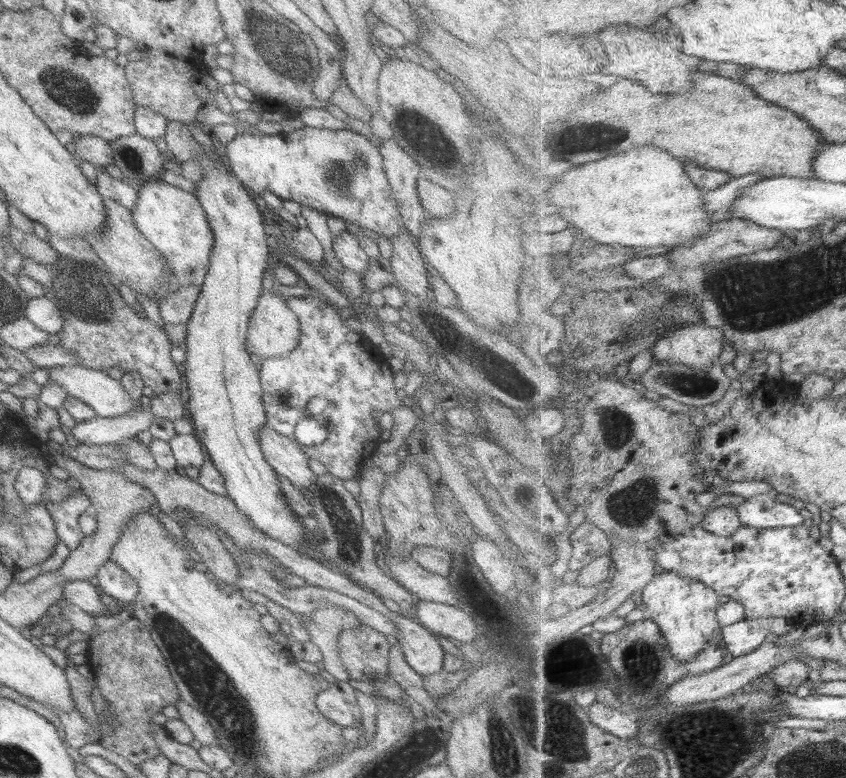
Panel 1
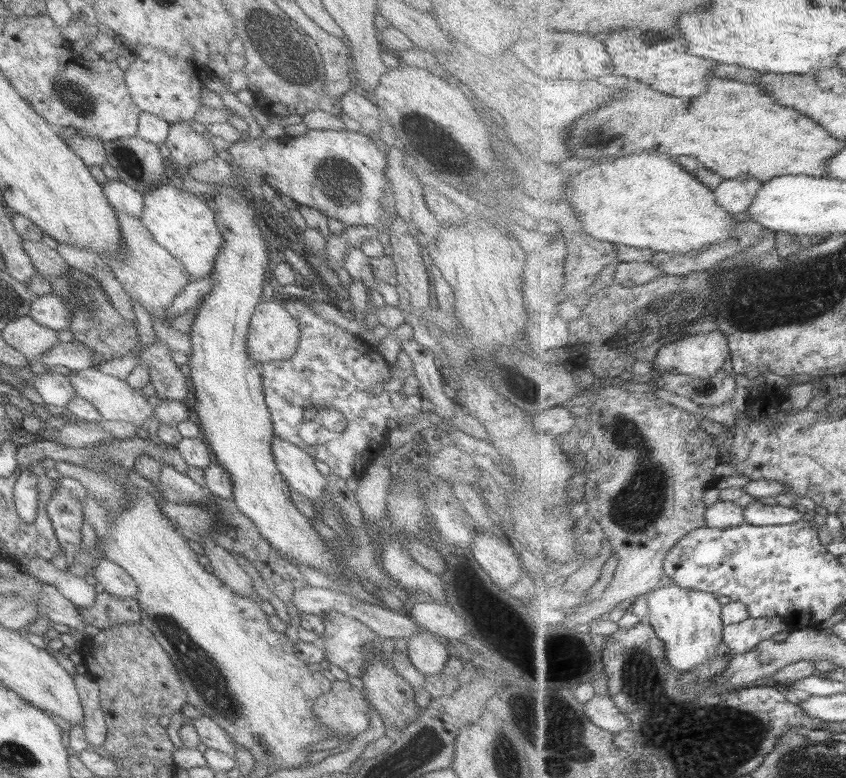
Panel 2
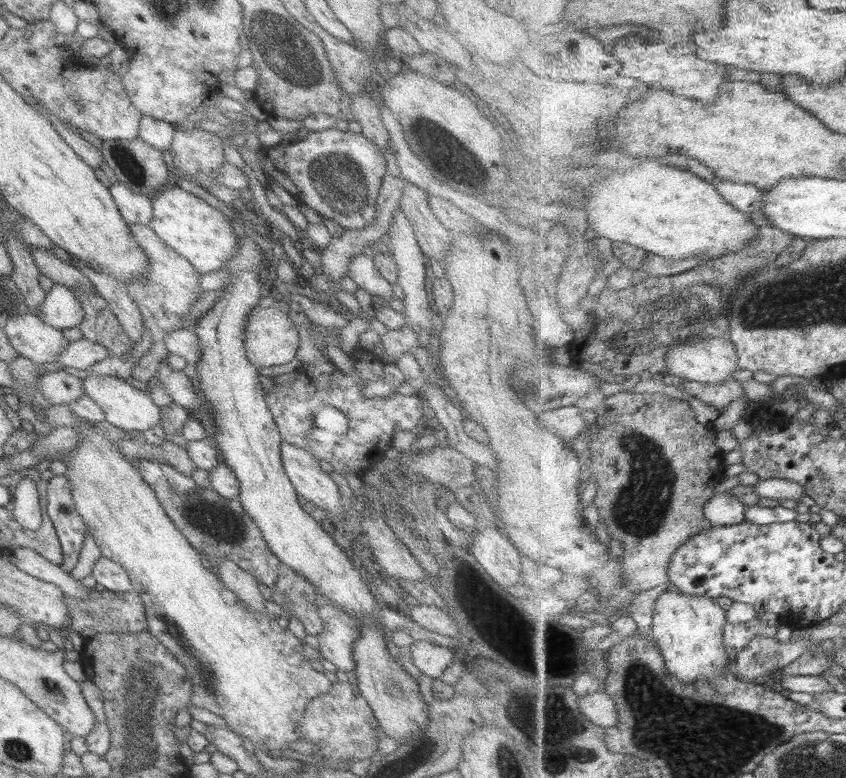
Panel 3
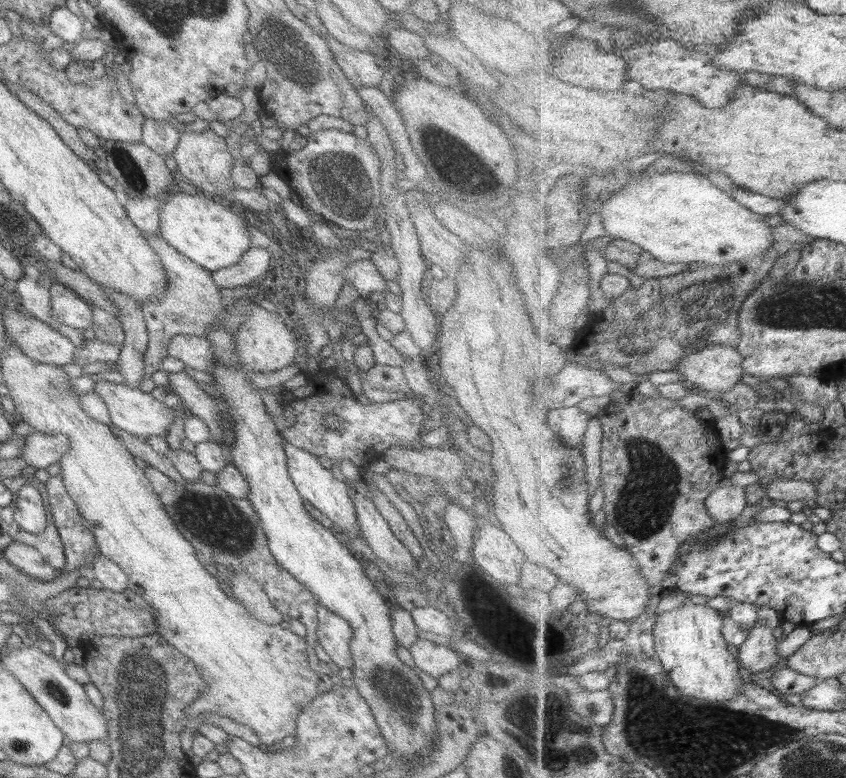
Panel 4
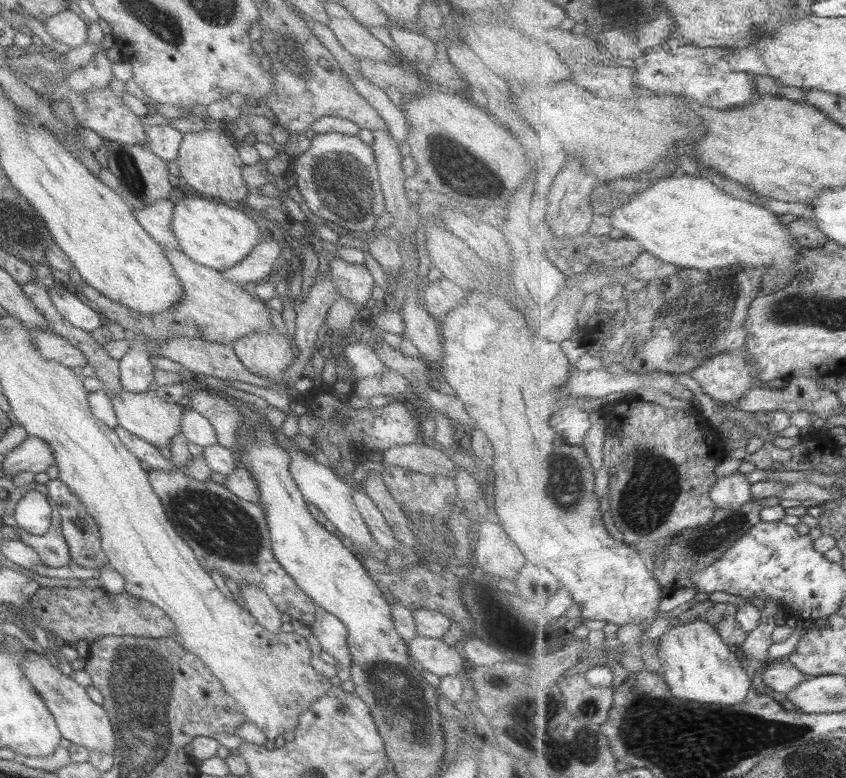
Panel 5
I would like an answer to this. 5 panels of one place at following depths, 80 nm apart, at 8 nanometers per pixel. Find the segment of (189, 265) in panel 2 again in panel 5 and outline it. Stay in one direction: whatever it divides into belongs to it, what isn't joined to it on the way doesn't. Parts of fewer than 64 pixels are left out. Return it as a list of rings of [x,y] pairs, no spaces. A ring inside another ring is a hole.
[[[192,194],[190,196],[185,195],[174,203],[172,217],[170,218],[170,229],[176,238],[179,251],[193,262],[216,271],[231,268],[234,264],[240,262],[240,260],[247,256],[260,241],[260,234],[266,232],[258,223],[255,223],[255,219],[249,218],[249,216],[243,214],[235,205],[218,202],[210,198],[203,198],[198,194]]]

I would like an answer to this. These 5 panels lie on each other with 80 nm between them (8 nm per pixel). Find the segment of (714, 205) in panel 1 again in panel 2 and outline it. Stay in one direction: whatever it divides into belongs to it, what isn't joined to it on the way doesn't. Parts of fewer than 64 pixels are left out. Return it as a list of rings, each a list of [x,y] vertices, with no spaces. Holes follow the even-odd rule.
[[[757,178],[748,180],[731,179],[724,181],[714,189],[717,202],[730,213],[748,212],[757,196],[761,183]]]

